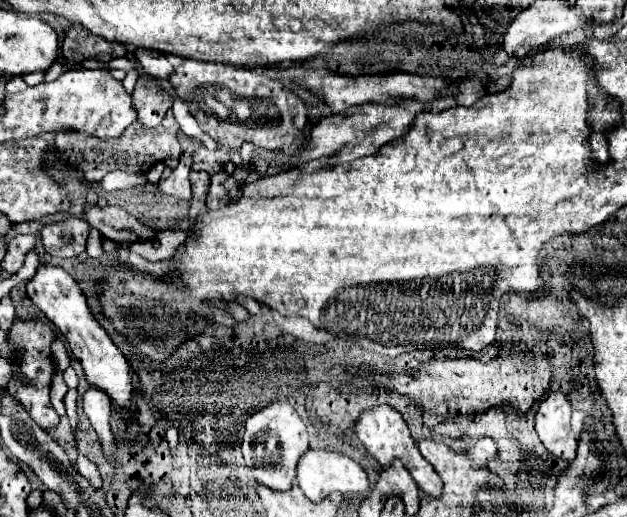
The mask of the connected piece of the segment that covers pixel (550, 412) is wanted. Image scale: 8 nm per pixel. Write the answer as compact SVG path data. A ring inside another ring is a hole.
M552 390L540 402L536 412L536 432L542 444L552 452L556 458L574 460L578 436L570 424L572 406L564 392Z

